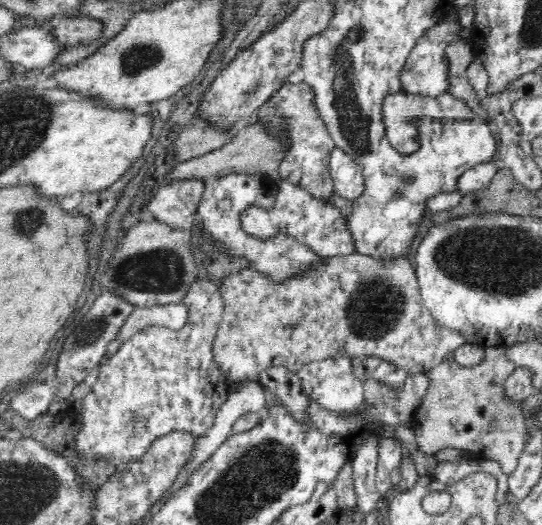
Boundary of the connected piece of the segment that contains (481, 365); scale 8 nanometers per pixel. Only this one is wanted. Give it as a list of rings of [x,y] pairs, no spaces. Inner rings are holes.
[[[486,345],[483,355],[474,365],[459,367],[455,362],[455,356],[450,355],[442,365],[428,373],[430,388],[428,395],[422,401],[418,413],[411,422],[415,429],[416,439],[420,451],[427,455],[434,455],[438,449],[452,448],[463,459],[490,460],[498,462],[506,474],[514,471],[517,464],[518,452],[526,439],[526,430],[523,427],[523,418],[519,408],[512,398],[508,397],[506,381],[515,368],[504,355],[504,346]]]

